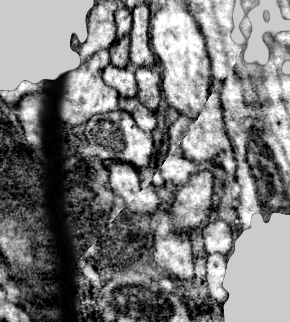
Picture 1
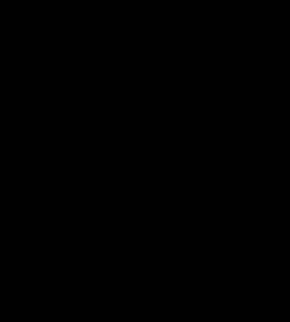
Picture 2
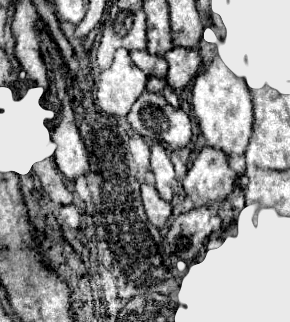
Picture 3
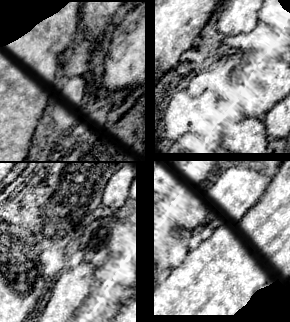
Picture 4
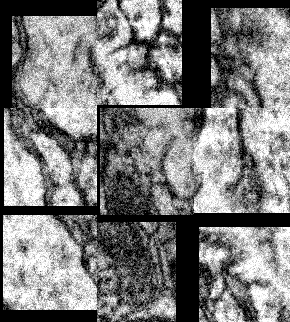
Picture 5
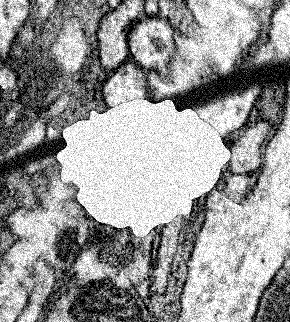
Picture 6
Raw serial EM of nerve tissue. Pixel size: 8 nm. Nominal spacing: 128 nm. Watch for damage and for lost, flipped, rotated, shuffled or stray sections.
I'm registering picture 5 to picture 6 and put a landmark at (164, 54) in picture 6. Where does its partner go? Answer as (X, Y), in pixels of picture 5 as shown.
(131, 22)

